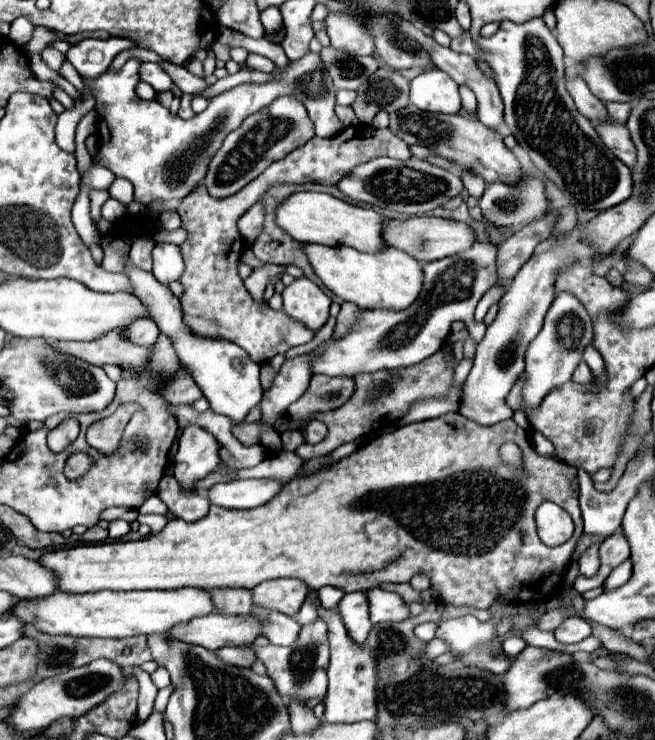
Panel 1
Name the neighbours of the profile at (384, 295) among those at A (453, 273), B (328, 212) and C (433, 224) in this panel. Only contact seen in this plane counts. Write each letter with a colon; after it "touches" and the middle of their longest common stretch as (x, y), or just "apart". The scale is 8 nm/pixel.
A: touches (409, 304)
B: touches (345, 245)
C: touches (406, 252)

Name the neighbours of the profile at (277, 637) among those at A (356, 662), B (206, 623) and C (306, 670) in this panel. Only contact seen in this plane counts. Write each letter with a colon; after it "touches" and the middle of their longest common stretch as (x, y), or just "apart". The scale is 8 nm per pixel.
A: apart
B: touches (261, 625)
C: touches (288, 645)

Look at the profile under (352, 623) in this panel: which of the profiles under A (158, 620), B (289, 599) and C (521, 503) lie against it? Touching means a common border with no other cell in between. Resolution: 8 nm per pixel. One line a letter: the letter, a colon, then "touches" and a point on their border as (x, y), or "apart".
A: apart
B: apart
C: touches (355, 591)

